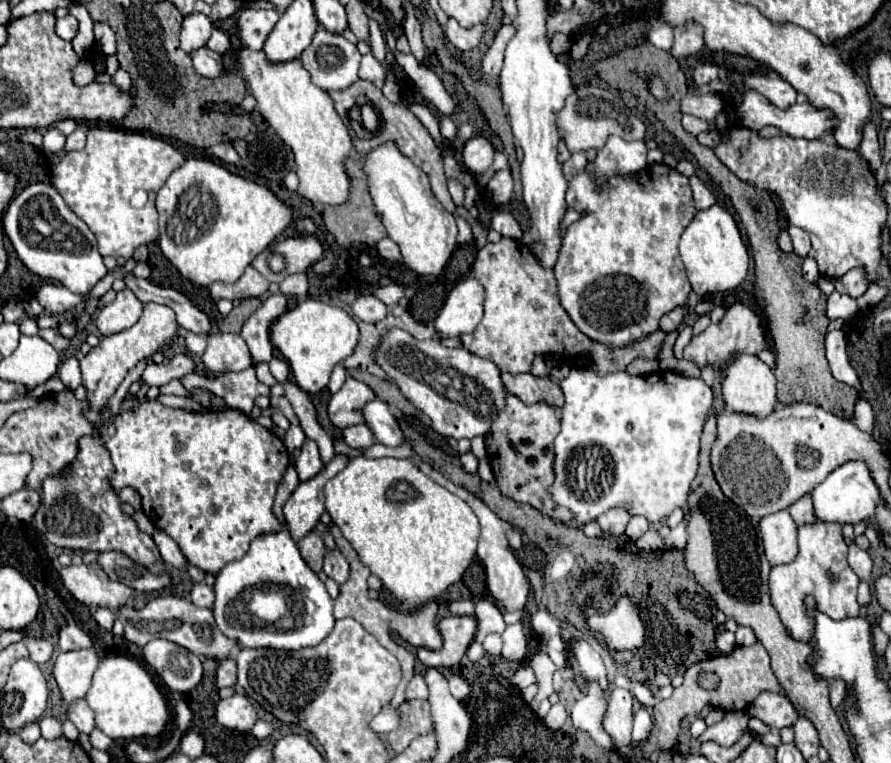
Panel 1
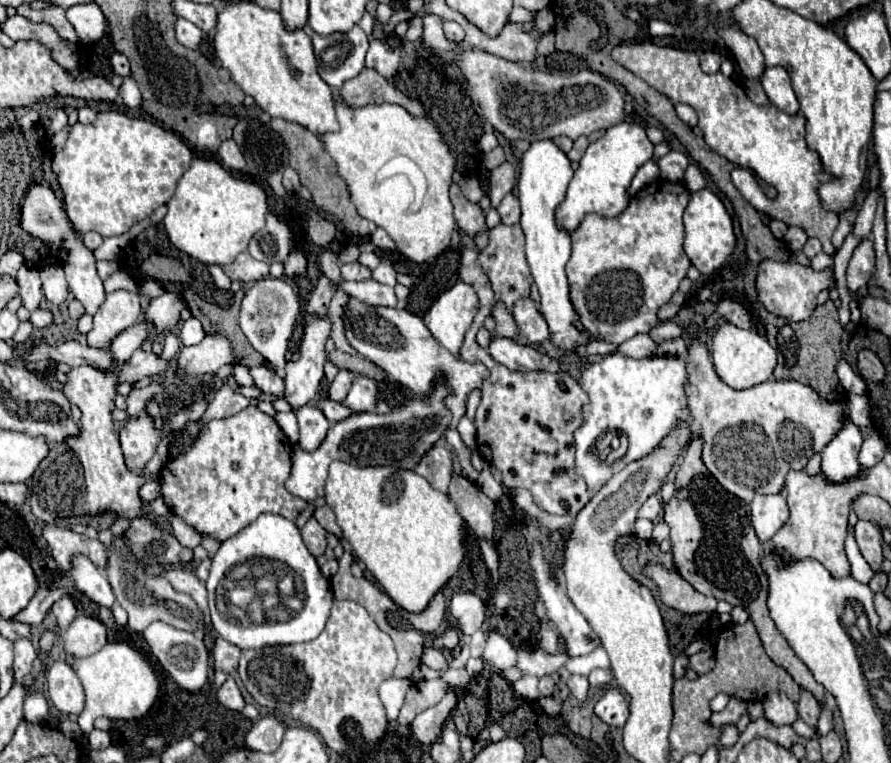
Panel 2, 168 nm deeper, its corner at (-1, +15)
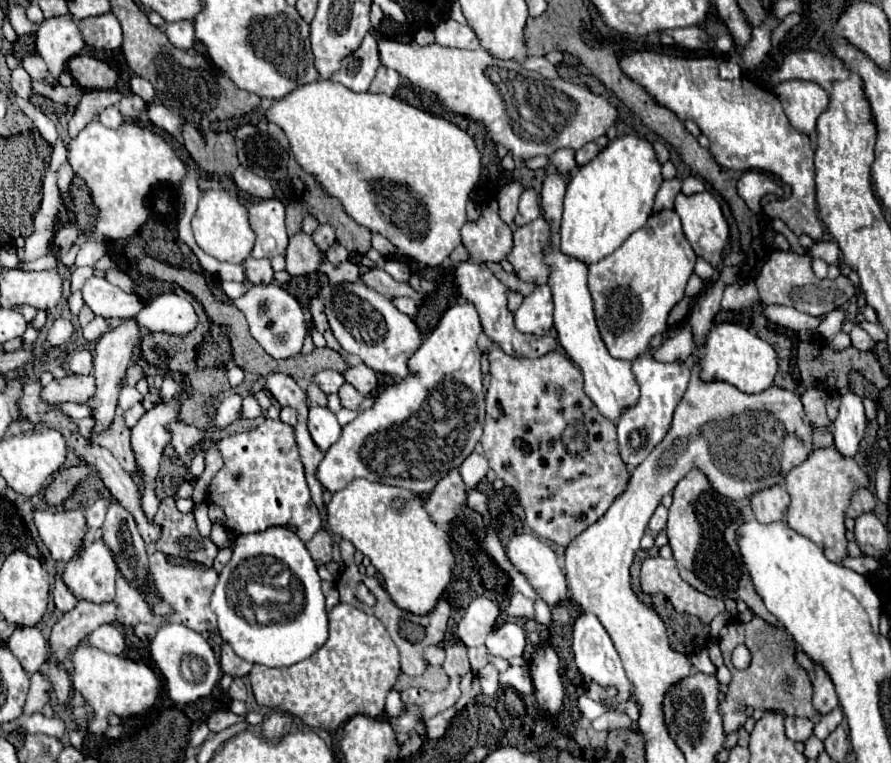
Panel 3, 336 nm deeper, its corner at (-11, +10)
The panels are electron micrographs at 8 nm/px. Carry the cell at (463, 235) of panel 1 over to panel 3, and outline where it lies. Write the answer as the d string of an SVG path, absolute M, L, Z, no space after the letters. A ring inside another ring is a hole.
M492 347L492 349L486 351L486 355L488 355L488 361L490 361L490 385L488 385L488 391L486 391L486 417L484 417L484 425L482 425L484 433L482 433L482 439L480 439L480 443L484 447L484 455L486 455L488 463L490 463L490 467L496 471L496 475L508 487L512 487L512 489L518 491L518 501L526 509L526 519L528 519L530 529L534 533L542 533L544 539L548 539L548 541L552 541L556 545L566 547L572 537L576 537L578 533L582 533L588 525L592 525L594 521L598 521L606 513L606 509L610 507L610 503L624 491L624 485L628 483L626 467L620 461L620 455L618 455L618 449L616 449L616 427L614 427L614 423L610 419L606 419L596 409L594 401L584 393L584 389L582 389L582 381L584 381L582 373L580 373L580 369L564 353L556 351L556 353L548 353L548 355L540 357L540 359L514 359L514 357L504 355L504 351L500 347ZM584 429L588 431L588 441L586 441L588 447L586 447L586 451L580 453L580 449L584 449Z

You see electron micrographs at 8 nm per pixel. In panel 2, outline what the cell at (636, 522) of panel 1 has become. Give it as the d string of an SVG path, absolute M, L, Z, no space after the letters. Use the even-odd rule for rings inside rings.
M650 496L644 502L644 506L640 508L638 518L646 518L646 520L652 520L654 522L658 518L658 514L660 514L660 500L658 500L658 496Z

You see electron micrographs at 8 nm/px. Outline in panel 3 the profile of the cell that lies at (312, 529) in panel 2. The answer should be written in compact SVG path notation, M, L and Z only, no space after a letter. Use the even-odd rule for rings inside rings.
M320 529L308 543L306 543L312 559L316 561L316 565L328 563L332 559L332 537L328 531Z

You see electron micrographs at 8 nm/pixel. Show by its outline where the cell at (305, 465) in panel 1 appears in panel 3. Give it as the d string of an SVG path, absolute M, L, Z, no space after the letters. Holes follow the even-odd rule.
M310 405L308 431L310 431L314 443L318 445L318 449L320 449L322 453L326 453L326 451L330 449L330 445L338 441L342 427L338 425L336 415L334 415L328 407Z

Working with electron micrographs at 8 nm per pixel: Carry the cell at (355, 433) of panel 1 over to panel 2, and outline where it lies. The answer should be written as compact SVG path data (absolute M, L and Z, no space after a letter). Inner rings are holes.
M320 398L316 402L316 406L324 412L324 416L330 420L330 422L338 422L338 420L344 420L352 414L352 410L348 410L346 406L342 406L340 402L334 402L330 398Z

